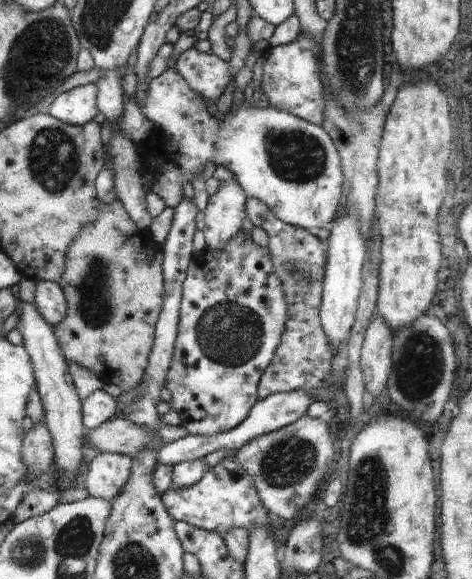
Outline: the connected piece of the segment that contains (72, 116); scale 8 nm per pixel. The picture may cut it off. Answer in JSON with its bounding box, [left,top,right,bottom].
[45,85,98,126]

